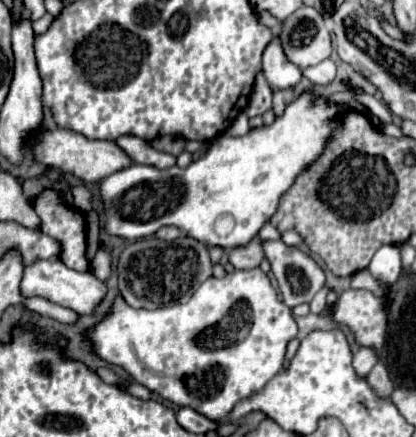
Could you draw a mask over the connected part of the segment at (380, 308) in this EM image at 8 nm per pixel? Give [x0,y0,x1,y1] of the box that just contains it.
[333,290,387,354]

